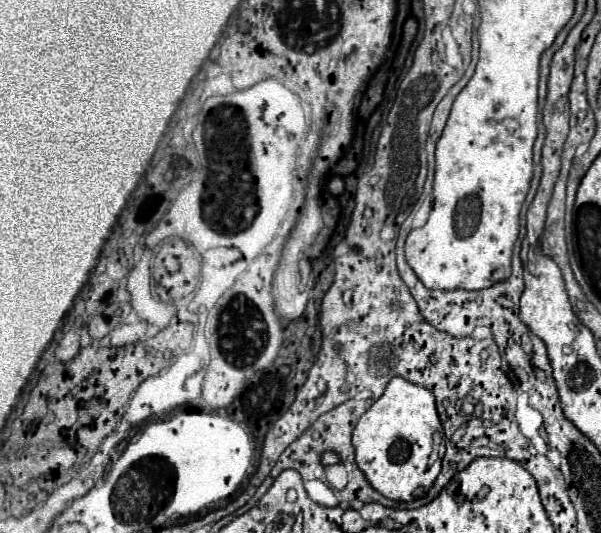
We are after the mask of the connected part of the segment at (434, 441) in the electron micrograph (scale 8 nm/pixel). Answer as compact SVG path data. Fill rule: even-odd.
M392 378L384 394L358 420L352 432L352 444L358 468L384 498L410 502L428 492L442 468L442 460L430 460L430 456L436 446L438 454L444 454L442 422L436 412L434 394L420 384Z

